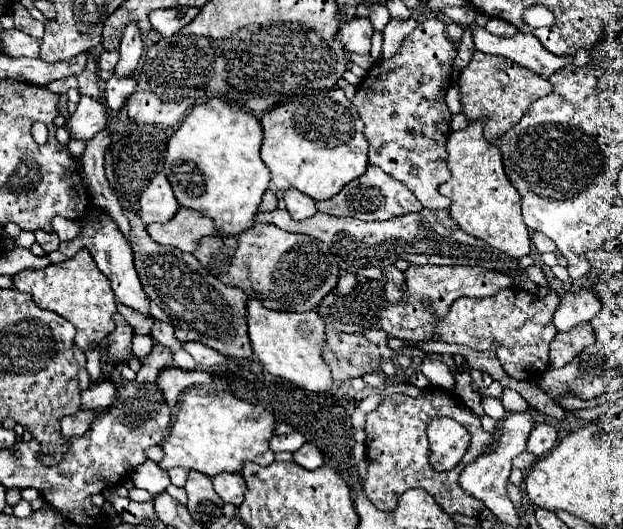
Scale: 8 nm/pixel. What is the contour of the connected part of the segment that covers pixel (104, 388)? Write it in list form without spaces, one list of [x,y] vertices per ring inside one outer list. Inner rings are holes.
[[[101,381],[99,385],[91,385],[89,389],[81,391],[81,409],[101,409],[101,407],[109,407],[109,403],[113,403],[115,399],[115,385]]]

